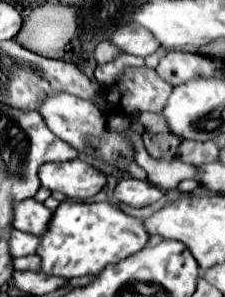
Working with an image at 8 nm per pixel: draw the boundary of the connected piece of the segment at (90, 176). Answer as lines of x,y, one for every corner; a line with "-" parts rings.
73,159
65,163
47,163
39,169
41,185
59,191
75,201
95,197
107,183
107,175
89,165
87,161

